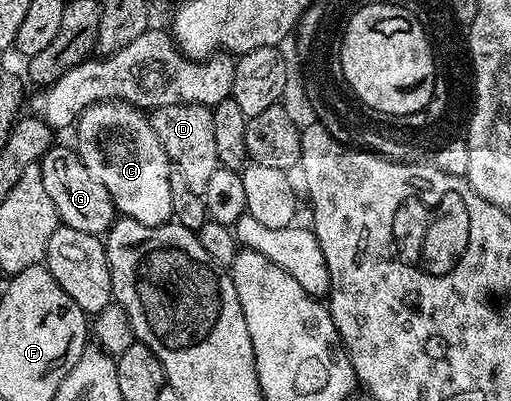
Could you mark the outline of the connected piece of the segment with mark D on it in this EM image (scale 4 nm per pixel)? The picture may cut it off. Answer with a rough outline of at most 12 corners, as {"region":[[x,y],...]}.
{"region":[[155,107],[150,125],[176,173],[201,196],[220,165],[214,112]]}

